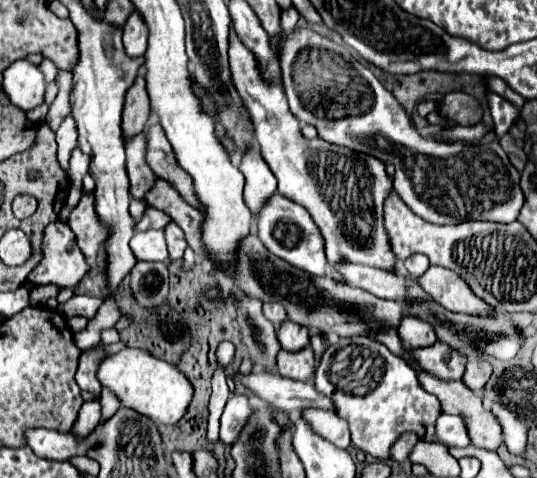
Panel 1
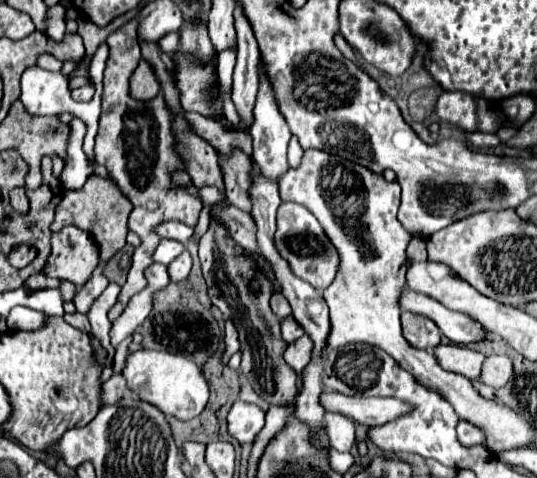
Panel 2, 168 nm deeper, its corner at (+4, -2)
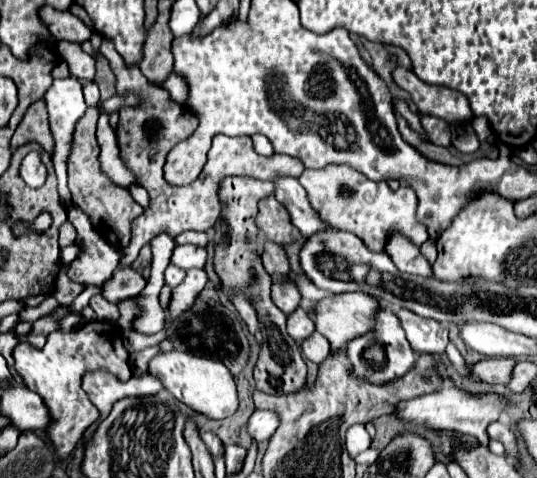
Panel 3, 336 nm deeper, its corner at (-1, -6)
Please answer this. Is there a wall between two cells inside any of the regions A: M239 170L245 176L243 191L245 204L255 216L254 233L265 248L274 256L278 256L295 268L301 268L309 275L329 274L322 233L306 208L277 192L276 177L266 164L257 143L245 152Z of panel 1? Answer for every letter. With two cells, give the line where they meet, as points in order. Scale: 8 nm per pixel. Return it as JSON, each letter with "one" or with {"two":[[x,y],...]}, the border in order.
{"A":{"two":[[276,190],[264,203],[255,216]]}}

